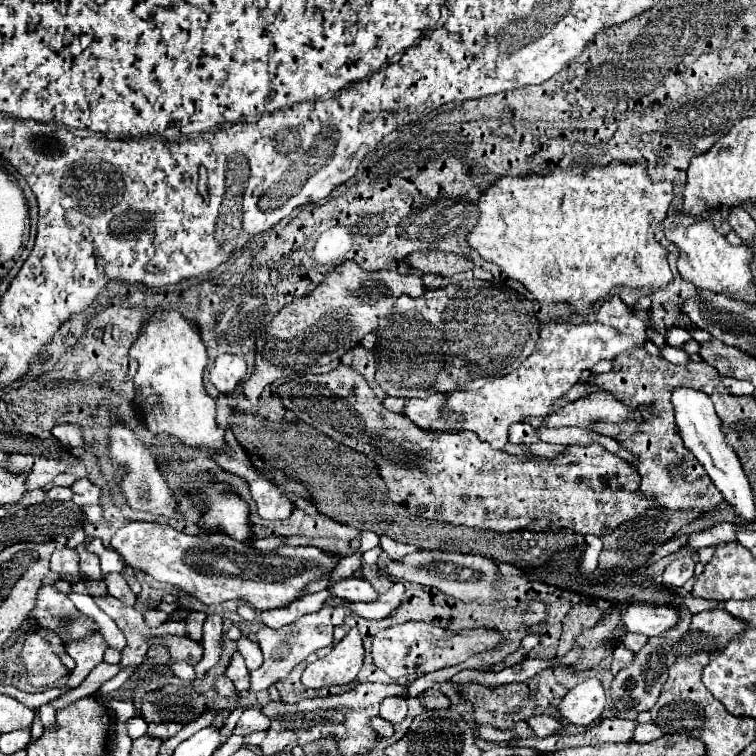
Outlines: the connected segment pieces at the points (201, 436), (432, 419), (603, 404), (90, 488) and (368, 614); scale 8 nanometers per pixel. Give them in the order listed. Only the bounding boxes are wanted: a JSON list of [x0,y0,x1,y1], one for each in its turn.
[[130,309,226,449],[402,393,446,429],[526,391,640,429],[70,479,100,505],[332,583,404,627]]

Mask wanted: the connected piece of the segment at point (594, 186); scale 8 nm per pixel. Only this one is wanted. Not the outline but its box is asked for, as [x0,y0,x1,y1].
[466,161,672,313]

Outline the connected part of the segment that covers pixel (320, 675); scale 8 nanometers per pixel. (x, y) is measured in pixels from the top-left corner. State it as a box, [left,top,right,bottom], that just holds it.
[302,629,364,689]

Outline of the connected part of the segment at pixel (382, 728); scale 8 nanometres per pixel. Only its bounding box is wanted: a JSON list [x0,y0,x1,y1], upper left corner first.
[372,719,394,737]

